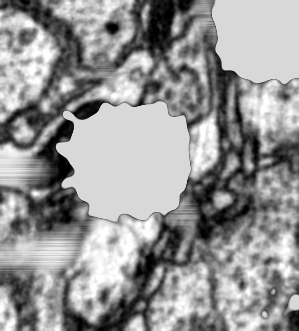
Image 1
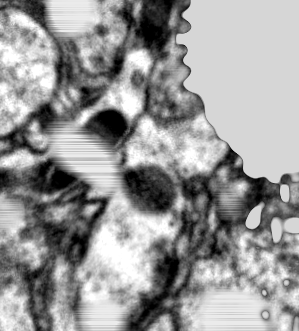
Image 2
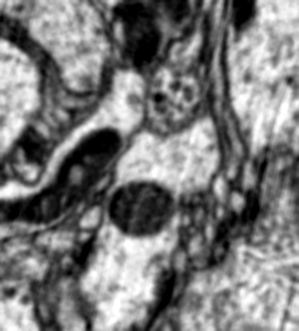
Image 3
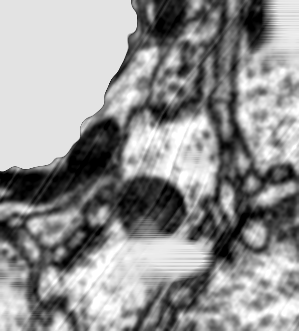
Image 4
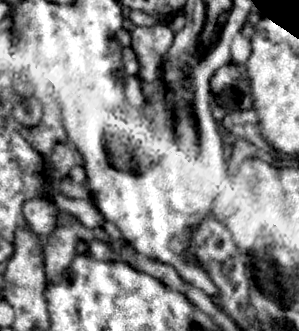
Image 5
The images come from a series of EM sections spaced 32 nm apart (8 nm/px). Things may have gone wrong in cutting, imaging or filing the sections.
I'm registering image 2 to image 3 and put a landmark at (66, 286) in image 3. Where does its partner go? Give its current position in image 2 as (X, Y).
(61, 275)

